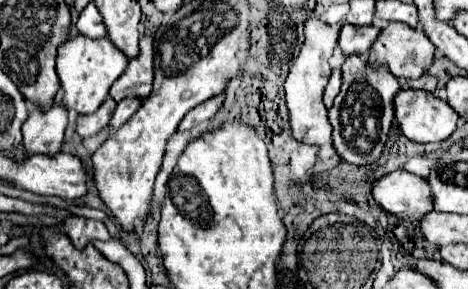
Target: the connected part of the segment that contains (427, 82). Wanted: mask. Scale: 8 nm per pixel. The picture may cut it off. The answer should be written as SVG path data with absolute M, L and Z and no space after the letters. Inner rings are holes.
M424 74L424 76L418 78L418 80L408 80L406 86L408 86L408 88L422 88L422 90L426 90L426 92L434 92L434 90L436 90L436 78Z

